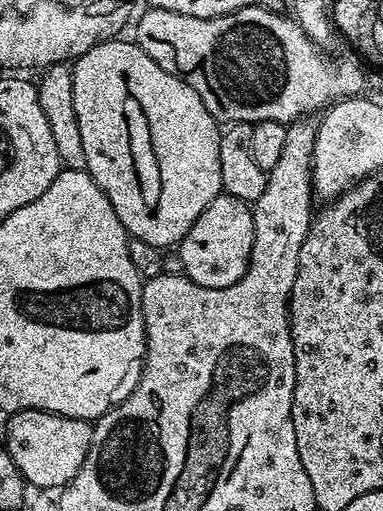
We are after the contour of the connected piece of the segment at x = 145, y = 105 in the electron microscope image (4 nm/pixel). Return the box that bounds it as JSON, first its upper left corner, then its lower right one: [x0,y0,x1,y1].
[72,39,223,251]

